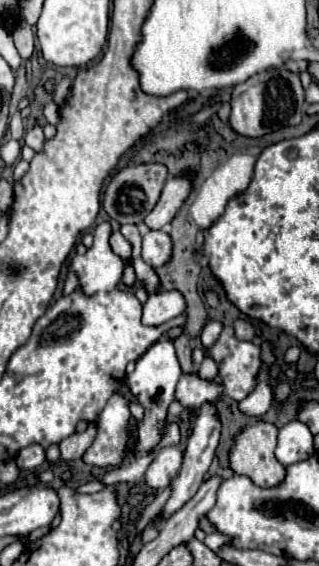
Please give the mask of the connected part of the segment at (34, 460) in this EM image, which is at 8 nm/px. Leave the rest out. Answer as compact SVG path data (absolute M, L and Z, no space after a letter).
M34 443L34 445L28 445L28 447L24 447L22 451L20 451L20 457L16 455L16 465L20 467L20 469L36 469L38 465L42 465L44 463L44 449L38 445L38 443Z

